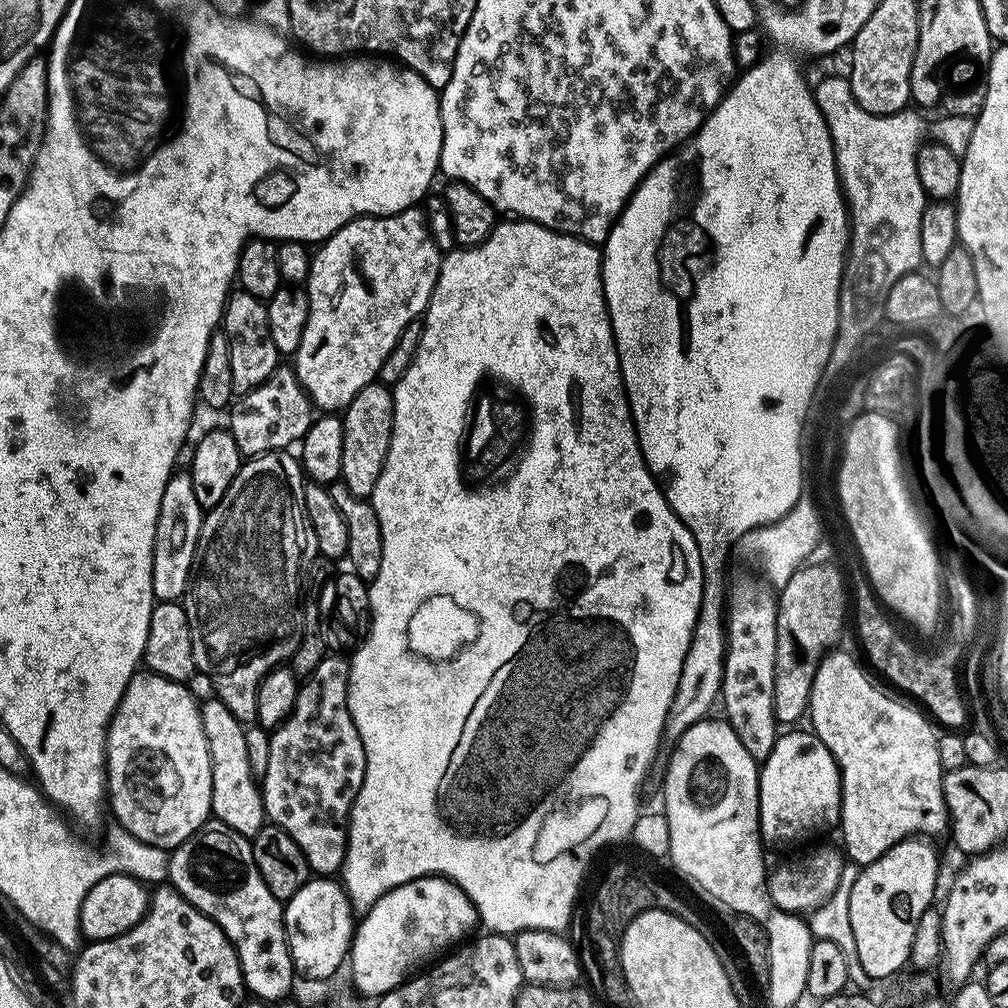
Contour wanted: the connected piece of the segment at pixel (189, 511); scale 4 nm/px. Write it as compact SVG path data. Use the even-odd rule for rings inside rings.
M177 471L166 482L166 490L162 490L162 502L156 523L152 555L152 594L157 601L179 601L188 591L188 582L192 579L200 547L200 528L204 525L205 515L205 509L198 506L191 475L187 471Z

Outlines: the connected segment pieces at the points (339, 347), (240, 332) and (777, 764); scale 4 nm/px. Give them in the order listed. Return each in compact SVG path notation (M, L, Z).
M413 206L401 212L395 212L392 216L357 216L349 224L338 229L333 236L323 241L318 255L312 258L310 274L306 281L309 316L306 318L305 329L302 330L302 338L294 355L294 367L298 382L306 390L309 400L321 413L339 413L348 407L349 402L354 398L354 394L358 394L358 390L362 390L362 386L373 383L379 377L382 362L386 362L390 350L394 350L402 330L406 330L406 326L410 321L423 317L424 313L427 312L428 303L440 273L441 259L442 253L438 250L438 246L430 234L428 219L424 217L424 209L420 206Z
M240 290L229 295L222 328L232 342L230 370L234 377L233 393L243 394L254 390L262 382L266 382L266 378L270 378L270 374L274 374L274 370L281 363L282 355L275 348L270 334L270 319L267 317L267 310L265 301L254 298L246 291Z
M788 730L777 735L770 758L759 765L760 835L765 845L800 844L828 832L840 823L840 768L811 730Z

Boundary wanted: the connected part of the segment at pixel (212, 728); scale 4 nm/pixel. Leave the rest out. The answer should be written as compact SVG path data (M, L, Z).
M218 698L203 701L200 717L206 730L212 763L211 815L230 826L230 830L249 838L254 837L264 827L266 817L262 788L250 770L250 758L246 754L245 725Z

